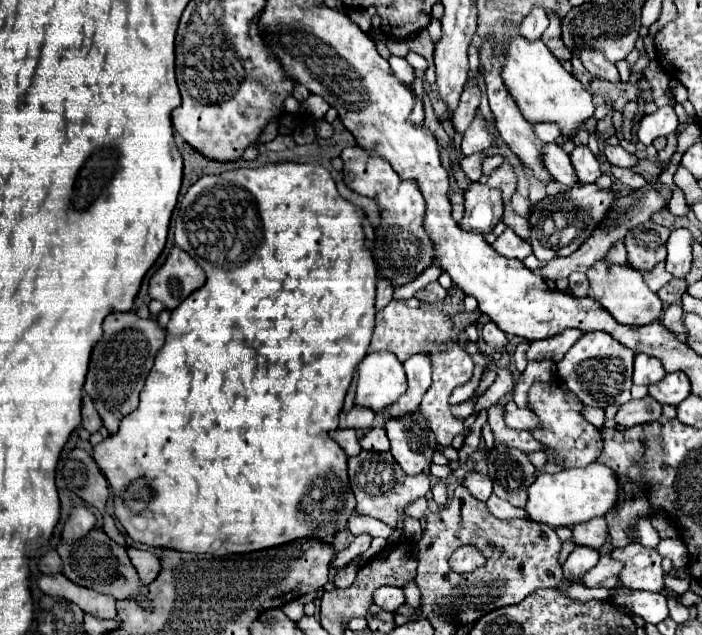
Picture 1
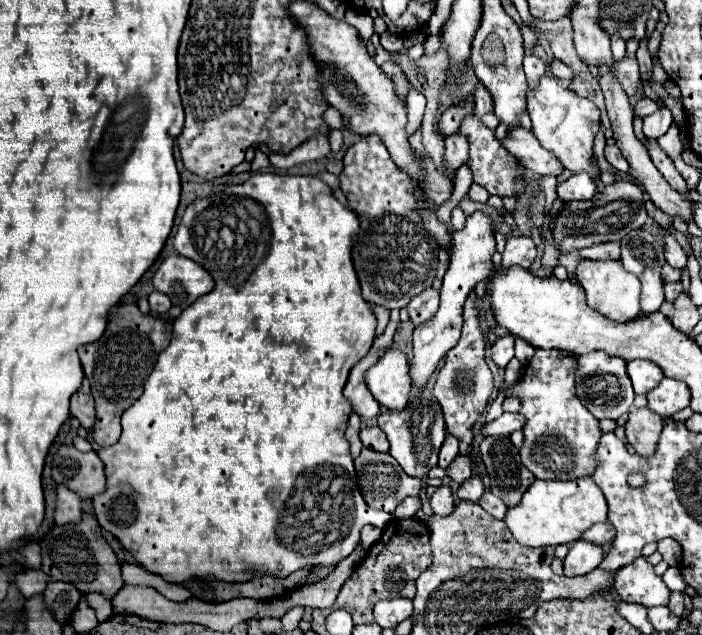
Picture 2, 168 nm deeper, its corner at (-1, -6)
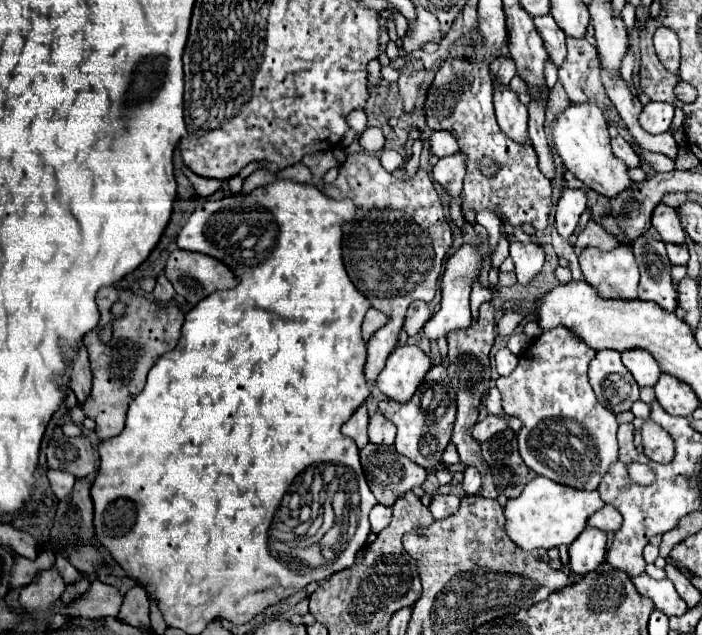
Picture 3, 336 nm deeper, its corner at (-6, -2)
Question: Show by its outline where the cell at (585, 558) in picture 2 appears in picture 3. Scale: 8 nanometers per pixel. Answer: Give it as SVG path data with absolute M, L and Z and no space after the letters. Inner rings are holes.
M586 526L586 530L570 544L570 568L576 574L588 574L596 570L606 558L606 534L598 528Z

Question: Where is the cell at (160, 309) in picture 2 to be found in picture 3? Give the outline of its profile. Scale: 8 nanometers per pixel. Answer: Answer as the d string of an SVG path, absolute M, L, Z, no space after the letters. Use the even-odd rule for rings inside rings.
M158 276L156 280L156 288L154 288L154 298L158 302L170 302L174 298L174 288L172 284L168 282L166 276Z

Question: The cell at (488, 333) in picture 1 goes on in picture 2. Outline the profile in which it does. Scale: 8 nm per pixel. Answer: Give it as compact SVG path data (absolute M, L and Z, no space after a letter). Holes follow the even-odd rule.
M503 336L491 346L491 360L499 368L505 368L511 358L513 358L513 336Z

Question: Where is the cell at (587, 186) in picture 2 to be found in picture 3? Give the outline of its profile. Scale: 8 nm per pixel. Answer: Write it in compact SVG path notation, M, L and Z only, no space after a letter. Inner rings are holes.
M566 188L556 206L556 228L568 238L572 236L580 214L586 210L586 192L582 188Z

